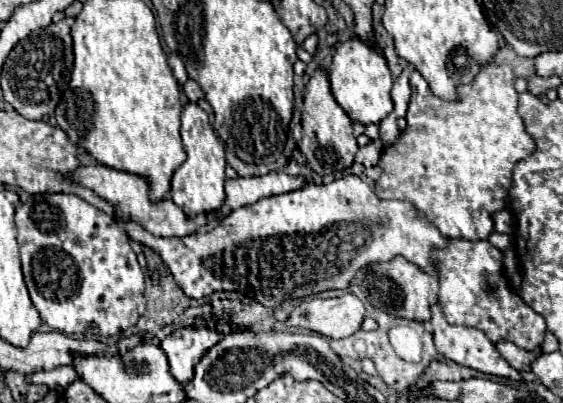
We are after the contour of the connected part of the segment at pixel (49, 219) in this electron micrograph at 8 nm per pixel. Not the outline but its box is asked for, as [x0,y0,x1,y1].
[16,194,145,336]

